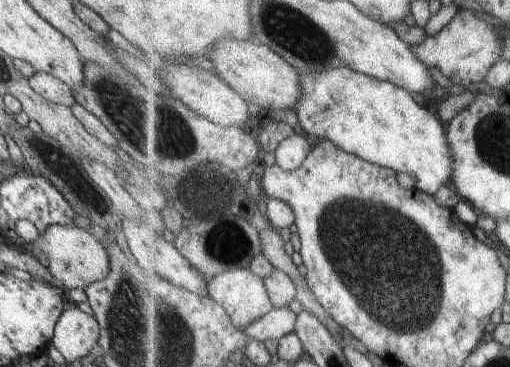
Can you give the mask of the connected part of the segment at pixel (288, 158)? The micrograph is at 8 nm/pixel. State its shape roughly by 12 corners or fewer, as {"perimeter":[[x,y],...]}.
{"perimeter":[[300,131],[280,144],[277,163],[288,172],[304,166],[313,151]]}

